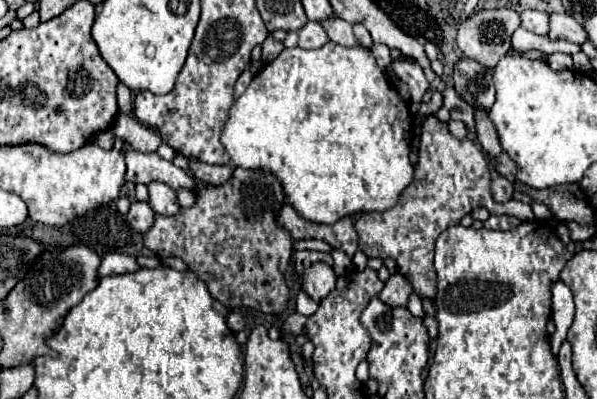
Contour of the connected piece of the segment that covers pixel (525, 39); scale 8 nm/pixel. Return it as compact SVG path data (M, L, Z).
M517 28L513 34L513 48L527 52L527 50L541 50L545 54L553 54L553 52L563 52L563 54L577 54L581 50L579 44L571 44L571 42L563 42L563 40L551 40L547 36L537 36L531 34L529 30Z

